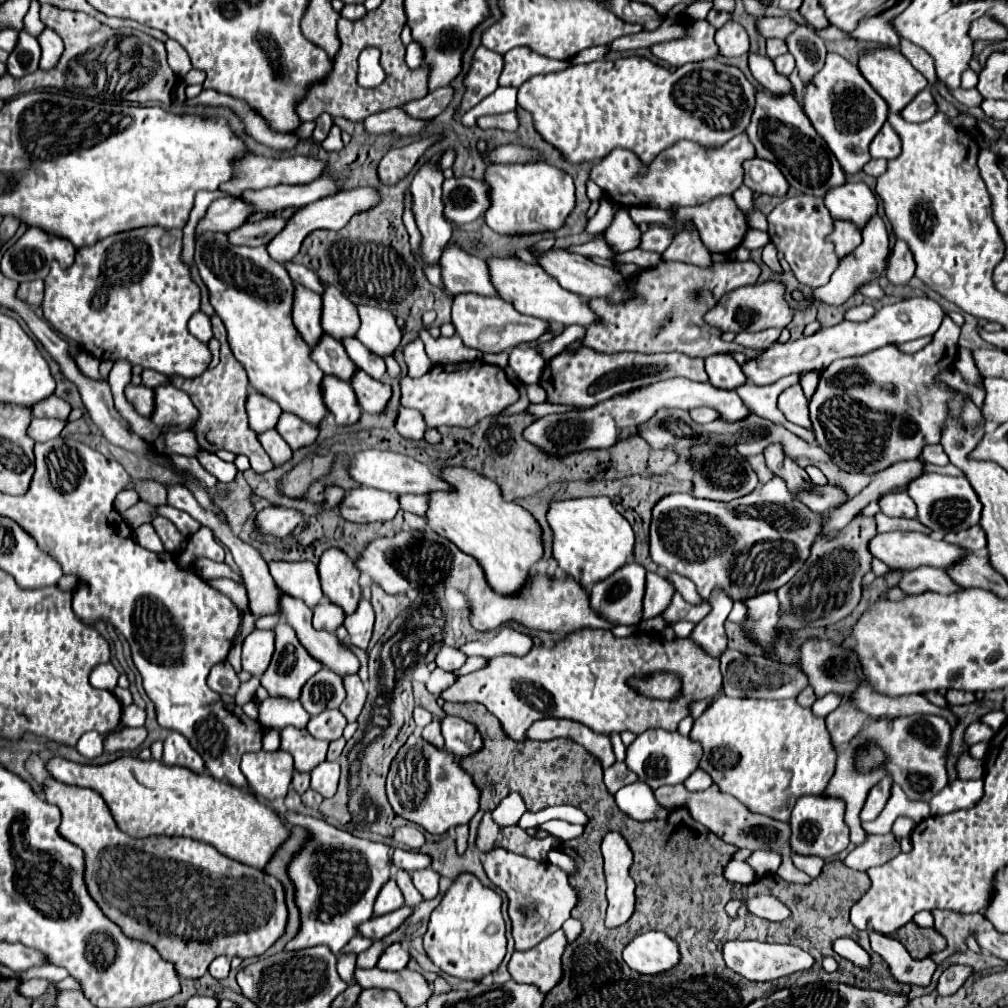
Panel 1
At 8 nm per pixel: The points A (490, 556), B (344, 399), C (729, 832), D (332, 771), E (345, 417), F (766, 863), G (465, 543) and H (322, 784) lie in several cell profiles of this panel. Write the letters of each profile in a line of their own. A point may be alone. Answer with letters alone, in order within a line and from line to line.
A G
B E
C
D H
F

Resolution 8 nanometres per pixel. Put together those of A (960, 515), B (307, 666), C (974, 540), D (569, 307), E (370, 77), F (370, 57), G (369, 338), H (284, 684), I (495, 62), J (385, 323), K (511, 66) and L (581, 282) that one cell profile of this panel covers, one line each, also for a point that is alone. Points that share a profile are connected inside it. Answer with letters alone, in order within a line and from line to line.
A
B H
C
D
E F
G J
I
K
L

